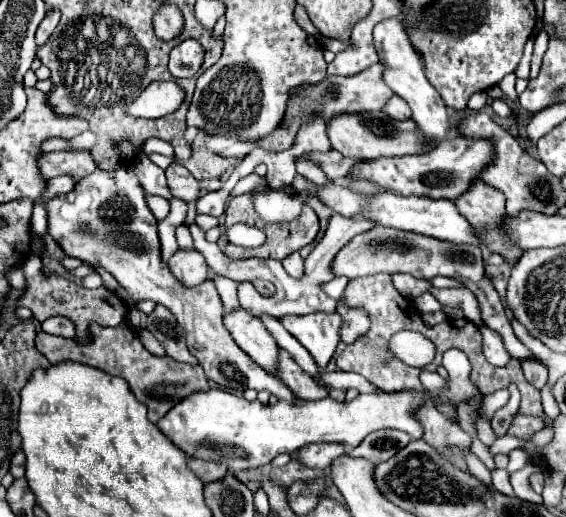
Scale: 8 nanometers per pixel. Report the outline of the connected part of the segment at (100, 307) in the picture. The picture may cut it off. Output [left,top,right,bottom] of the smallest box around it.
[18,254,128,342]

